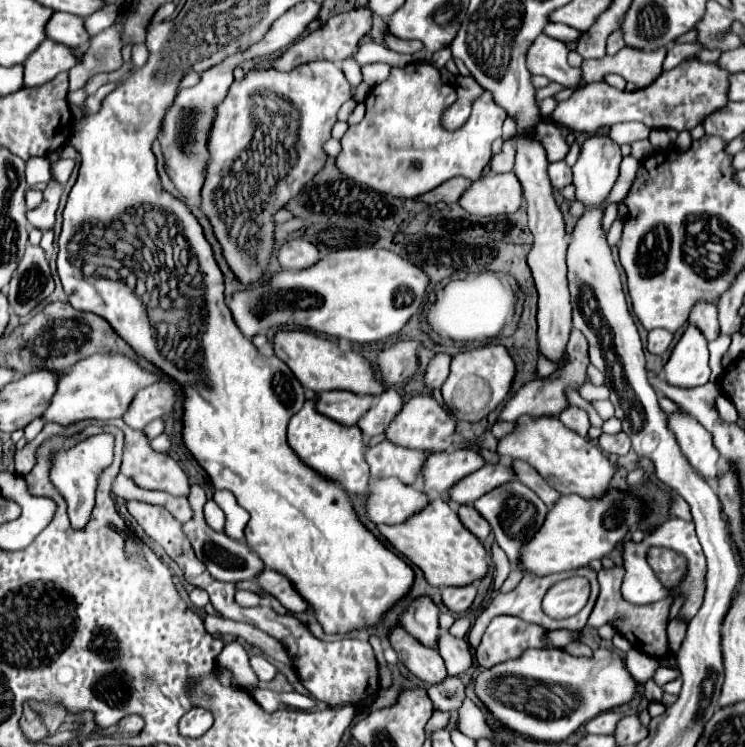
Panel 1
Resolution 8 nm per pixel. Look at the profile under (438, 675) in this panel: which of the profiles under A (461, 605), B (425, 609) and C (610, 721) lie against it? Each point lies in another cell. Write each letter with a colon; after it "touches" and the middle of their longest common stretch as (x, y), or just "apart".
A: apart
B: touches (416, 638)
C: apart

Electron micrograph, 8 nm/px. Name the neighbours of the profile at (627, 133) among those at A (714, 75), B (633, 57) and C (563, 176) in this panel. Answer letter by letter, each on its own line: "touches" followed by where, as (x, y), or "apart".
A: touches (632, 121)
B: apart
C: apart

